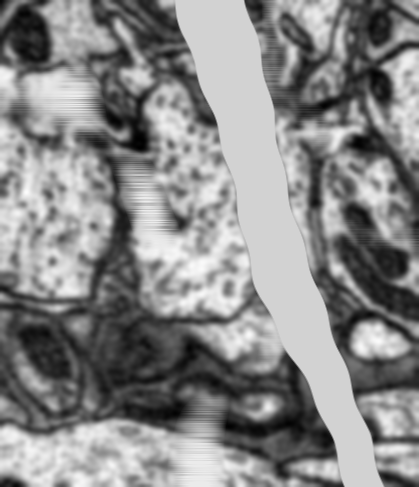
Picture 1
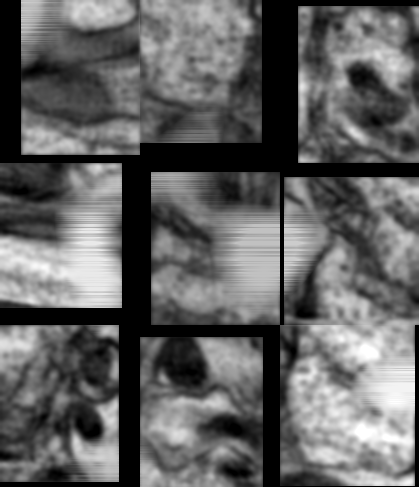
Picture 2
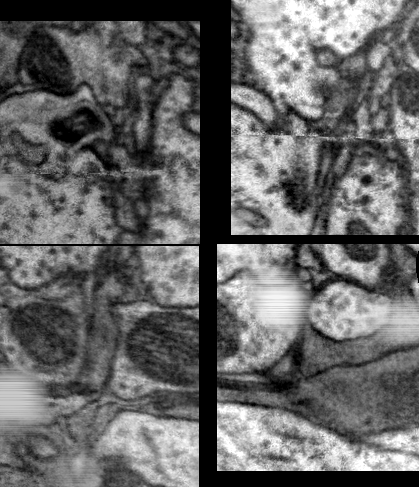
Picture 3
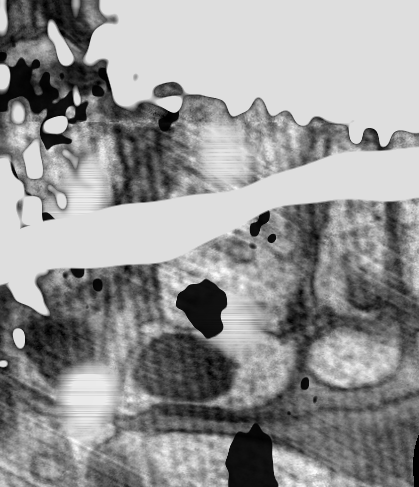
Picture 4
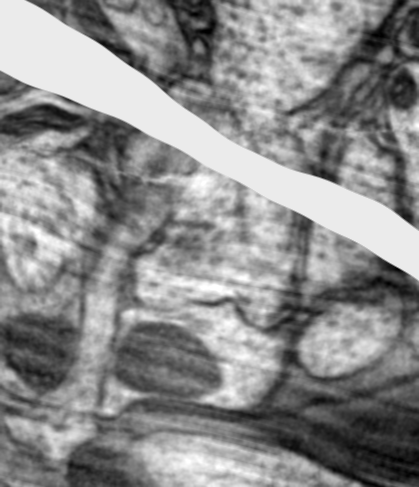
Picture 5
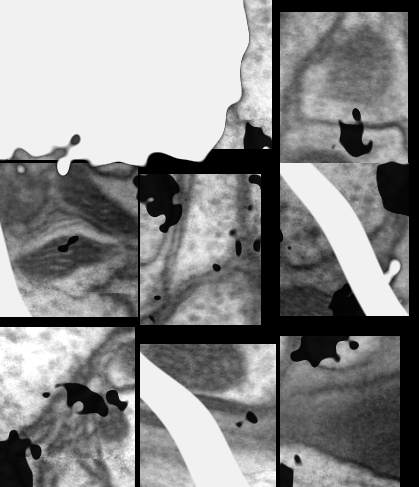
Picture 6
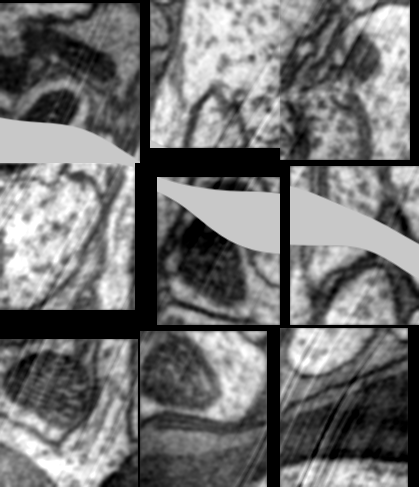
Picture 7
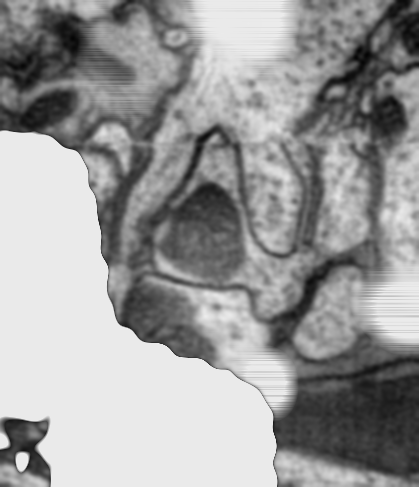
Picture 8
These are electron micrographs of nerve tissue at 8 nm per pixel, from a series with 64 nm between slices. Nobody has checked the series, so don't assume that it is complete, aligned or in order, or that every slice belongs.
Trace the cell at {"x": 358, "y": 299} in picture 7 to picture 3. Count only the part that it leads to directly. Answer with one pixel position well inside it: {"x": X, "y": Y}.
{"x": 344, "y": 309}

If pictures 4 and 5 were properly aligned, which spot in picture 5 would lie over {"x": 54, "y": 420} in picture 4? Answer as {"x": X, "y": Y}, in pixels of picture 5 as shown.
{"x": 32, "y": 421}

